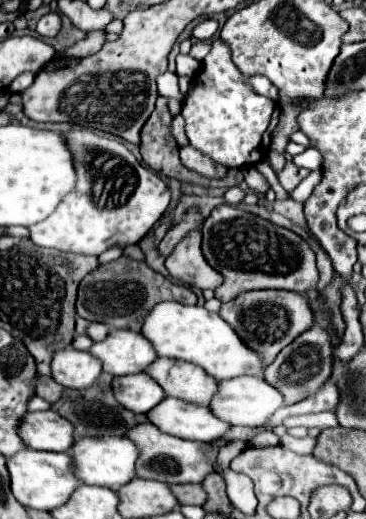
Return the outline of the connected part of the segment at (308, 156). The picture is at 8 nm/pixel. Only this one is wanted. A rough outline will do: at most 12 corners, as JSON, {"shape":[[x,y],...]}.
{"shape":[[307,148],[293,158],[293,164],[309,170],[323,166],[323,156],[317,148]]}

